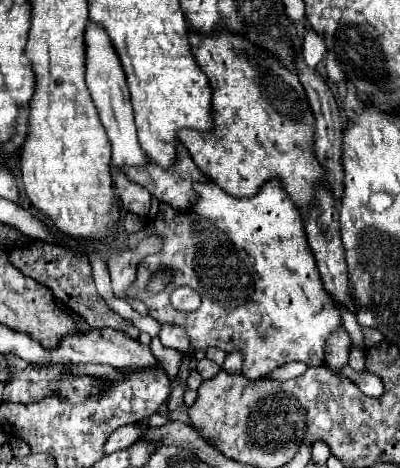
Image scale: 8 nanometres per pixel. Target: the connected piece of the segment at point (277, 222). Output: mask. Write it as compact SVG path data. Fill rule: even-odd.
M277 181L263 185L251 199L229 197L215 183L199 183L195 185L195 191L199 193L199 201L191 207L191 211L179 213L169 205L159 205L159 217L155 219L153 233L161 235L163 247L155 255L147 255L139 261L137 281L129 289L129 295L143 301L149 307L149 315L161 325L169 323L183 327L193 349L217 347L225 353L239 349L243 353L243 375L249 379L261 379L275 367L289 361L303 361L307 367L323 365L327 337L343 327L341 309L319 281L319 269L315 269L315 257L311 257L311 249L307 245L303 219L289 195ZM165 269L171 271L171 281L157 293L157 299L153 299L153 293L147 293L151 277L155 271ZM179 285L189 285L201 295L201 307L197 311L181 313L171 307L169 295Z

